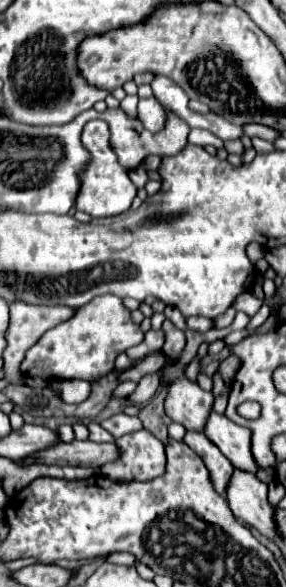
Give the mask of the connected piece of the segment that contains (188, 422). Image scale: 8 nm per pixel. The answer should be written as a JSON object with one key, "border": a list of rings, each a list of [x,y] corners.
{"border":[[[177,377],[167,385],[165,413],[189,431],[203,431],[213,409],[213,393],[203,391],[195,381]]]}

